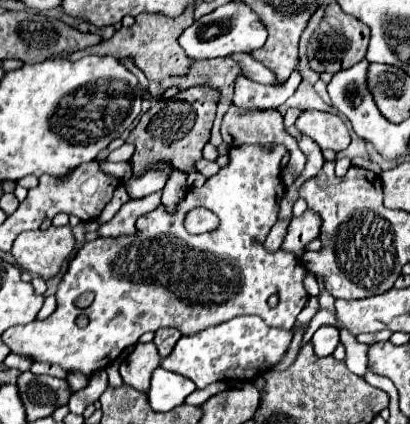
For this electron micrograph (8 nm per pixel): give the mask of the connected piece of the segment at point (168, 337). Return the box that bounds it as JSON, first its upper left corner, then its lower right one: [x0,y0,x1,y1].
[154,328,182,358]

